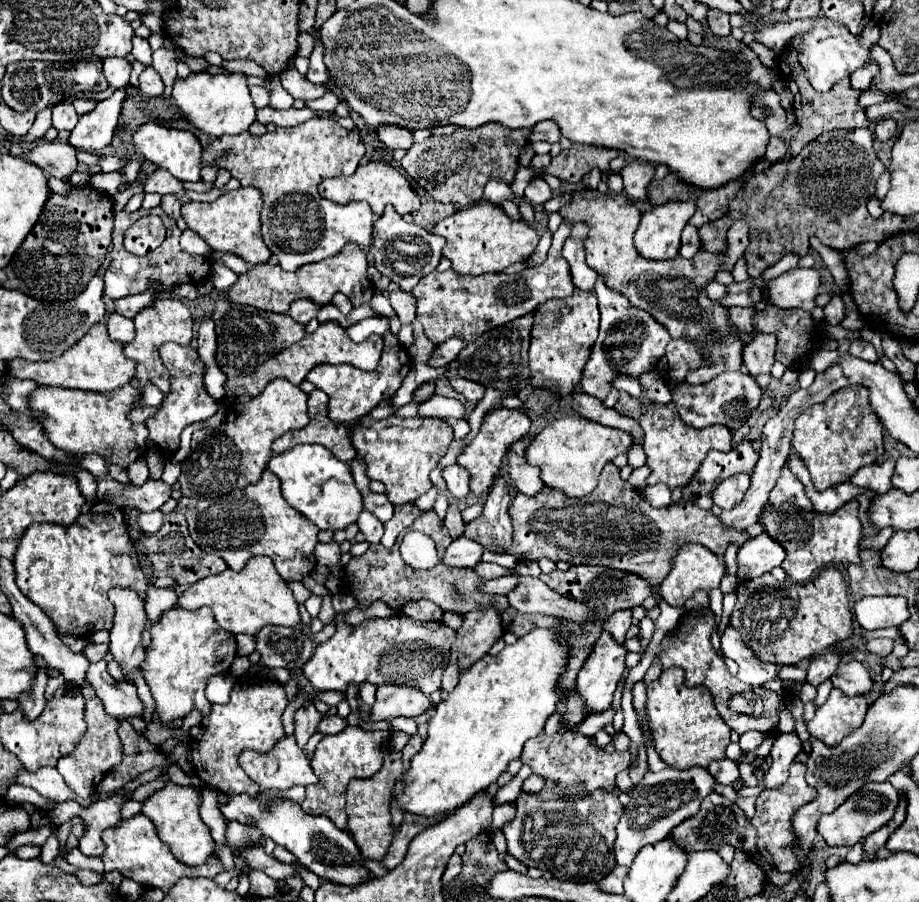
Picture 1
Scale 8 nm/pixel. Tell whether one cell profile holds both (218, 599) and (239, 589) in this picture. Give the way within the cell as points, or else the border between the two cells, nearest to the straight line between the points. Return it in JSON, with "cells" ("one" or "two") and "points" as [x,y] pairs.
{"cells":"one","points":[[231,597]]}

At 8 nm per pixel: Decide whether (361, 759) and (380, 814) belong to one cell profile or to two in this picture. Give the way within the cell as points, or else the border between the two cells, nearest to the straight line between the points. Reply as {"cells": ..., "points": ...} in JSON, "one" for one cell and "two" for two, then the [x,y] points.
{"cells":"two","points":[[345,829],[348,821],[345,797],[350,780],[366,779],[375,776],[381,771],[385,755],[389,750]]}

